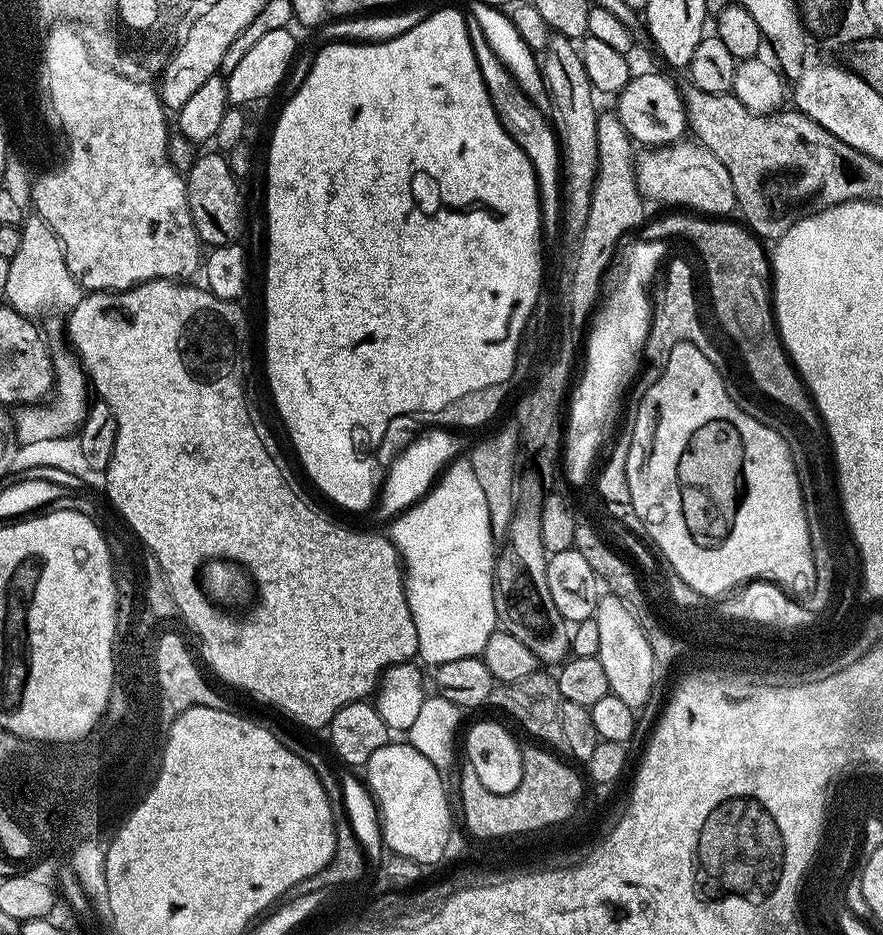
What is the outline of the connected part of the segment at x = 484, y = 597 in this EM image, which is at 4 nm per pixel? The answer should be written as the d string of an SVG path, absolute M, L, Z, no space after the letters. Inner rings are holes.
M457 458L449 463L428 492L413 506L397 515L390 525L390 539L400 553L404 569L404 593L414 618L414 626L418 630L419 659L424 659L431 666L439 666L454 662L457 658L480 656L490 634L498 628L492 593L494 541L485 491L471 469L470 460Z

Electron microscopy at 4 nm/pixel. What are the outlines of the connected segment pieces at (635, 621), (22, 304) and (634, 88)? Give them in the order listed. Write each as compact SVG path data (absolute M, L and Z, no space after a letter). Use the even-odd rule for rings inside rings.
M611 594L601 595L594 618L598 622L599 658L602 667L606 669L608 691L622 698L626 706L640 710L654 693L652 683L656 680L658 665L639 619L632 609L625 606L622 598Z
M35 212L29 213L21 224L21 245L10 260L5 290L5 303L23 316L41 318L50 312L67 314L81 301L83 288L66 266L64 247L60 239Z
M660 72L633 75L615 100L616 117L637 145L644 144L640 146L647 146L649 149L662 148L683 141L689 131L688 114L684 110L681 89L676 89L675 82Z

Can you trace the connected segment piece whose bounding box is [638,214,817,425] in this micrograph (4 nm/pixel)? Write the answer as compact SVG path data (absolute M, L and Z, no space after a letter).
M703 214L680 215L684 216L649 219L639 229L639 239L668 242L671 241L671 236L681 236L681 241L704 252L721 319L732 332L734 344L747 353L748 364L751 365L750 370L755 373L756 380L777 400L792 404L792 408L803 413L815 425L816 405L792 363L784 341L780 339L780 329L774 315L774 300L770 295L770 256L767 251L764 253L765 245L743 223L731 224L731 219L709 218Z

